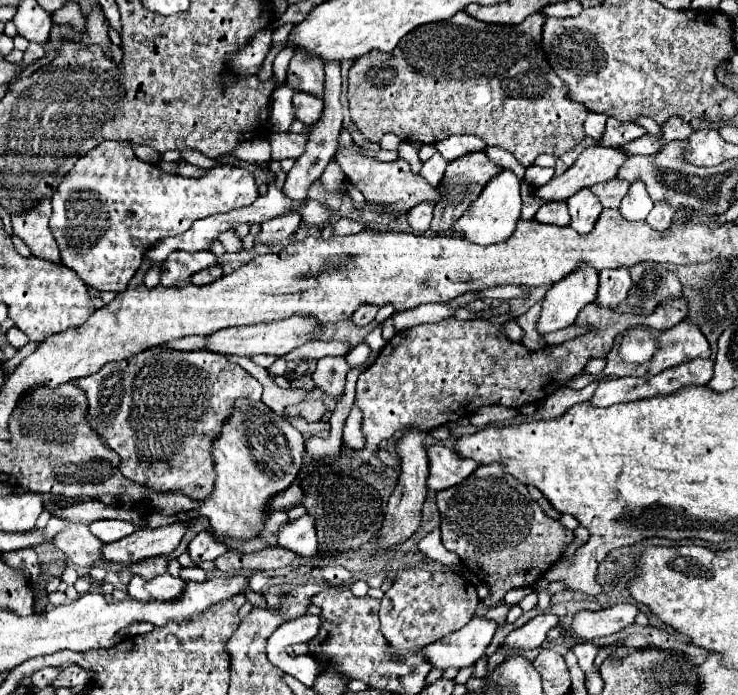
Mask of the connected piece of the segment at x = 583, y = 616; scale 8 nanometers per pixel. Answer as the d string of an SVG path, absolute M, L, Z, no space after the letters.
M630 603L614 605L602 611L580 611L574 615L574 633L584 639L596 639L602 635L612 635L636 621L640 609Z

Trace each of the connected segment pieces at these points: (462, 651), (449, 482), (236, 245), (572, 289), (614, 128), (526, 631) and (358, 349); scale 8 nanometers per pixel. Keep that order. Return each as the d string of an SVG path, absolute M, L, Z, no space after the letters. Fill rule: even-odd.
M474 615L470 623L464 625L462 629L452 631L450 635L438 639L436 643L426 645L424 655L434 667L464 669L468 665L474 665L484 655L496 629L498 629L496 621Z
M438 443L428 447L428 463L430 463L430 475L426 483L428 489L436 493L458 485L478 467L478 463L474 463L472 459L458 459L452 449Z
M224 231L220 235L220 241L222 241L226 251L242 251L242 241L240 241L236 231Z
M582 265L554 283L542 303L538 333L566 329L574 323L580 309L598 297L600 273L592 265Z
M608 117L606 131L598 143L604 147L622 147L622 145L642 137L644 133L646 133L646 129L638 127L636 123L628 123L628 121L620 121L616 117Z
M542 613L536 615L534 619L530 619L526 625L514 629L504 641L502 645L506 647L506 655L514 655L514 649L534 649L538 645L542 645L546 641L546 633L554 627L558 627L560 617L552 615L552 613ZM512 649L512 651L508 651Z
M358 343L358 345L346 355L346 361L350 363L350 367L354 367L354 365L362 365L368 357L370 357L370 347L368 347L366 343Z

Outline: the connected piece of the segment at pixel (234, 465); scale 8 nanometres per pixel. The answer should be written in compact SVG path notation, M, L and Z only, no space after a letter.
M242 397L234 401L232 415L224 421L220 435L212 439L212 457L216 471L212 493L192 511L182 511L172 517L159 512L147 514L145 527L172 524L186 517L206 517L218 535L216 541L220 543L228 539L254 539L262 529L262 519L266 519L266 501L270 495L284 491L302 467L304 437L262 401Z

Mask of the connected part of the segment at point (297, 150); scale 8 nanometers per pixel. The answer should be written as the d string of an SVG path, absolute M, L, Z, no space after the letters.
M289 131L272 133L271 136L272 139L270 137L269 143L272 145L272 159L276 159L276 161L282 161L286 157L298 159L302 155L306 139L308 139L308 133L295 134Z

